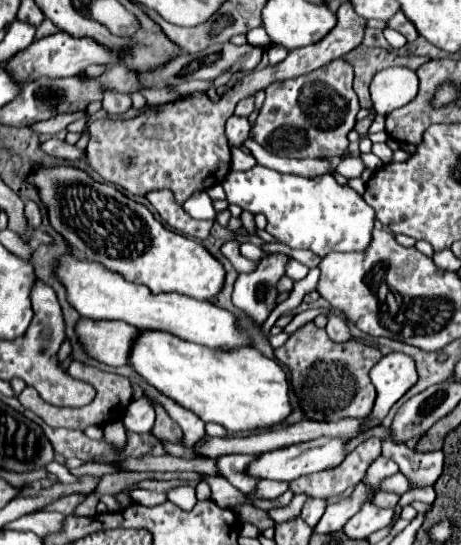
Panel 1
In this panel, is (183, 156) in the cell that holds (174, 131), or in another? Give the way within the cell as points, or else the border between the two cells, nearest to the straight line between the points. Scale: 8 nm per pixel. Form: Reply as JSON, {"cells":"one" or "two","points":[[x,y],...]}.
{"cells":"one","points":[[184,142]]}

